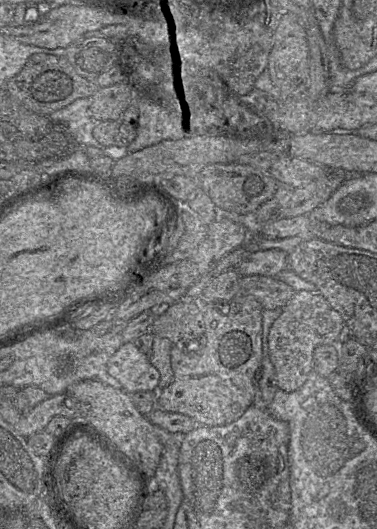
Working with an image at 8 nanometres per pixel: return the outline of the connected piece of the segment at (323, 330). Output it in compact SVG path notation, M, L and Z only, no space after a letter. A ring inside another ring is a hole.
M295 292L272 324L268 335L269 357L275 370L278 389L294 392L302 387L313 370L314 350L322 344L337 343L344 325L341 315L320 293Z

